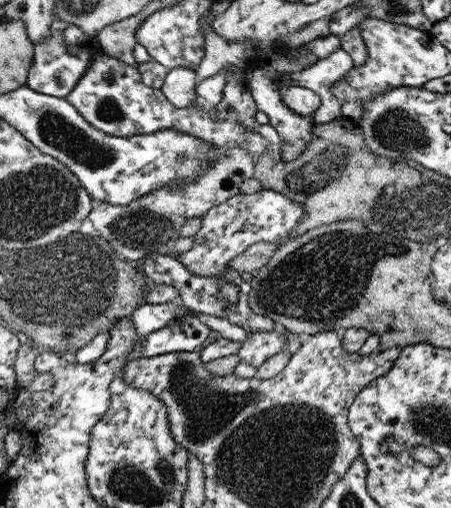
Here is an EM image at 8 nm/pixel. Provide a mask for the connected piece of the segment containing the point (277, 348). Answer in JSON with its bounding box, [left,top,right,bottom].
[237,331,286,369]

